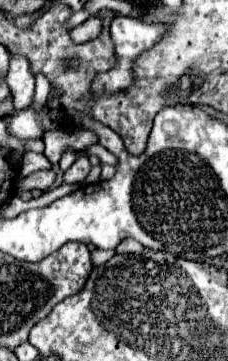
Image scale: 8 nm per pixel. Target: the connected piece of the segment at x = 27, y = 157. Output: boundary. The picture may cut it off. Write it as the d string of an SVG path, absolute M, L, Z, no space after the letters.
M25 152L25 154L23 154L23 160L25 160L25 168L21 168L21 172L23 172L25 176L29 176L31 172L37 172L37 170L49 170L49 168L51 168L49 160L47 160L43 154Z

